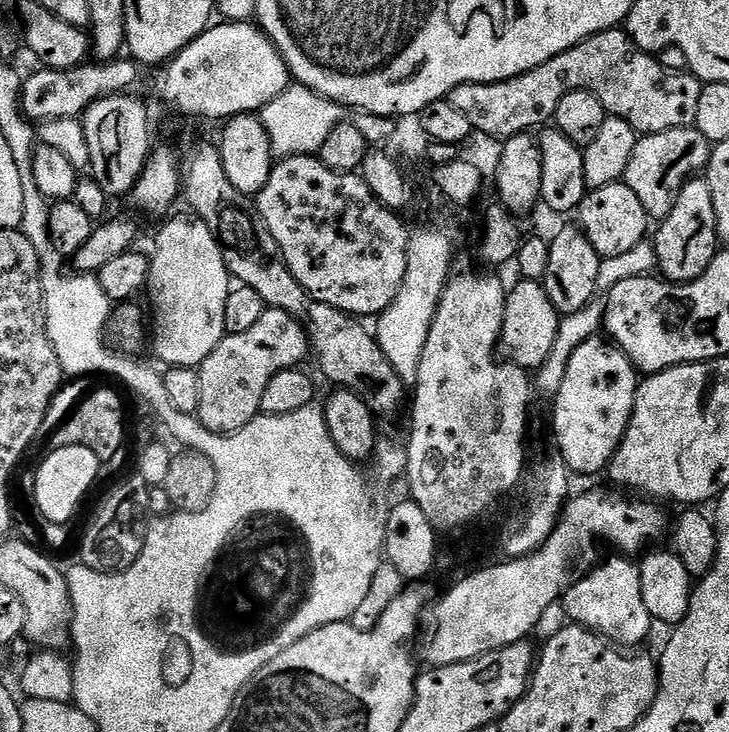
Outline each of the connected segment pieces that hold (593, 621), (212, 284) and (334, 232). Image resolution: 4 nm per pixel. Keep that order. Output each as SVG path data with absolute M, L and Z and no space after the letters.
M612 554L605 564L597 566L593 572L588 572L584 577L577 579L572 587L564 593L562 605L567 619L574 624L581 624L583 628L591 628L593 632L604 637L609 644L619 646L624 650L632 650L648 636L648 631L654 628L654 621L650 610L646 610L646 602L642 602L642 578L640 577L640 565L633 562L624 554Z
M169 215L167 217L169 220L161 226L160 237L156 240L156 253L151 253L150 256L150 274L148 275L148 286L146 289L146 296L152 299L152 316L150 312L150 348L156 351L157 358L161 360L161 362L159 361L161 365L174 368L199 369L200 363L220 345L220 341L223 340L226 335L224 323L226 322L226 298L230 291L230 273L224 261L224 251L220 249L220 243L216 241L216 236L210 230L210 226L206 222L202 222L202 218L198 215L187 215L188 216Z
M319 155L315 156L286 156L279 162L273 163L272 173L266 182L266 186L260 195L255 197L254 203L256 211L259 212L262 222L266 222L266 230L278 242L280 252L284 256L284 264L298 278L298 282L313 296L318 302L326 306L334 306L340 312L346 312L353 318L365 318L364 316L379 317L381 312L385 312L394 302L398 290L402 286L402 278L406 278L406 254L408 253L409 229L404 229L404 224L399 220L397 213L391 208L387 208L377 196L366 186L363 176L355 172L335 172L330 170L320 161Z

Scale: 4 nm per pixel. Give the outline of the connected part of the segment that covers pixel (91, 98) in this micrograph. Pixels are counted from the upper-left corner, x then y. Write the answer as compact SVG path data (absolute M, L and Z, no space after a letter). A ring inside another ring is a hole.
M117 58L109 62L85 62L70 70L54 70L41 67L32 77L24 80L24 89L20 99L20 107L24 109L25 116L33 122L47 120L64 120L83 117L84 111L94 102L107 96L119 96L133 91L132 87L140 80L141 65L131 58Z

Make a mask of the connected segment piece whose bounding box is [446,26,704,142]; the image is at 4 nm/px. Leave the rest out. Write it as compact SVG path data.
M617 26L578 42L570 50L542 62L542 66L526 74L518 74L514 78L499 80L493 84L459 84L446 98L450 106L455 106L462 115L470 118L477 133L493 136L496 142L545 127L555 117L558 102L562 102L562 98L566 98L566 94L574 90L593 92L610 116L622 118L622 122L630 122L630 126L634 126L638 134L649 136L662 130L693 127L698 118L698 98L702 98L704 84L687 71L675 72L656 60L659 59L653 53L644 52L623 27Z

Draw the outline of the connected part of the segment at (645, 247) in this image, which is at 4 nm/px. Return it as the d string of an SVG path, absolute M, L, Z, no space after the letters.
M652 242L633 246L627 254L618 254L618 258L601 259L600 269L598 270L598 286L596 287L597 296L590 298L590 302L586 302L586 306L582 306L582 310L561 319L558 334L554 337L554 346L550 349L550 356L546 358L546 362L534 376L534 384L539 391L541 388L542 391L548 392L548 394L556 393L562 386L566 366L570 364L570 354L574 354L574 350L578 350L578 346L582 346L582 342L593 339L601 331L604 322L604 311L608 305L607 299L605 299L608 291L614 286L618 286L618 282L626 282L626 278L647 276L656 267L655 246Z

